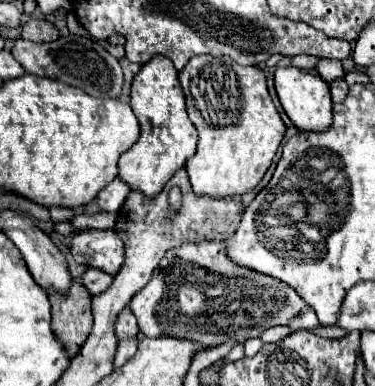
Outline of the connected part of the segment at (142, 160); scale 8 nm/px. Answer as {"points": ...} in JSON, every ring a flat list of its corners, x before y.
{"points":[[154,57,132,81,132,101,130,101,134,115,140,123,140,139,138,143,128,149,118,161,118,177,134,191,144,193,146,197,156,197,168,179,180,171,186,161,196,153,198,133,192,121,188,119,184,107,184,93,178,81,178,71,174,69,172,61,166,57]]}

